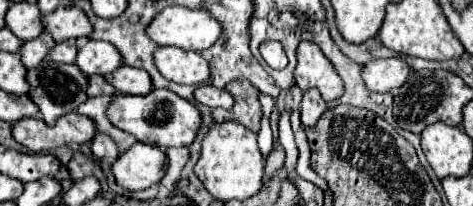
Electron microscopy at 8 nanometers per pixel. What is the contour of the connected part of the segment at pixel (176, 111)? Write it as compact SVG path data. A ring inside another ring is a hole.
M153 89L147 95L117 95L107 109L111 123L131 135L141 143L151 143L153 147L189 147L201 129L201 111L197 105L179 97L171 89Z

